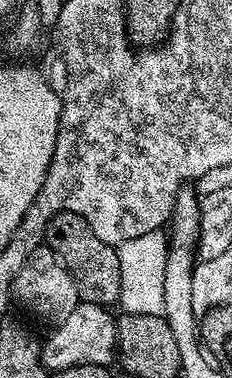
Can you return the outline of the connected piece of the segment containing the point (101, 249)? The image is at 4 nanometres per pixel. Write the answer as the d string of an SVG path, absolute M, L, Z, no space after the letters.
M76 214L60 217L54 224L46 227L45 242L60 263L63 263L72 274L82 301L108 308L118 303L121 296L121 264L118 249L105 244L105 240L101 240L101 236L97 236L93 228L89 228L85 219Z

